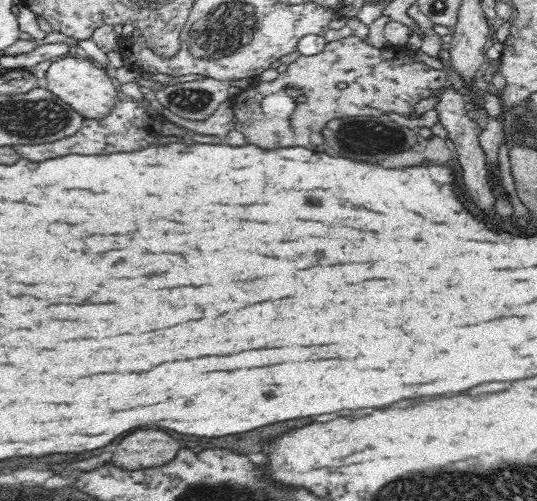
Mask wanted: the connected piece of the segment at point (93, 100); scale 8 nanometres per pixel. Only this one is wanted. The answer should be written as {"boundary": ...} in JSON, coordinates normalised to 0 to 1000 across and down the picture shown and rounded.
{"boundary":[[[121,114],[97,120],[86,144],[86,164],[82,168],[112,200],[134,214],[153,238],[190,240],[205,232],[209,216],[216,214],[220,184],[212,174],[212,164],[205,160],[196,138],[182,132],[164,114]]]}

